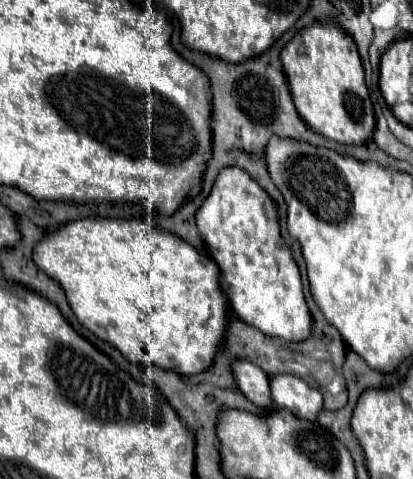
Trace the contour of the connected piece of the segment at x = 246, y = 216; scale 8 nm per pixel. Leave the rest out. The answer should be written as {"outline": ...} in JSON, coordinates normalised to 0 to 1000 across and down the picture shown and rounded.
{"outline":[[[545,349],[477,441],[477,474],[535,562],[535,595],[564,649],[642,699],[738,712],[753,699],[753,649],[734,620],[719,545],[676,482],[671,432],[642,395],[579,349]]]}

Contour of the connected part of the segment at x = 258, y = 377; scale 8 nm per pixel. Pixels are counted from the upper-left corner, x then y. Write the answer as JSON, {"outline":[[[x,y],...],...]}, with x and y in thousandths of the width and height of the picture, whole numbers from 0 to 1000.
{"outline":[[[569,754],[564,758],[564,783],[574,791],[579,816],[622,850],[632,854],[661,854],[666,841],[656,833],[651,816],[651,783],[613,762],[608,754]]]}

